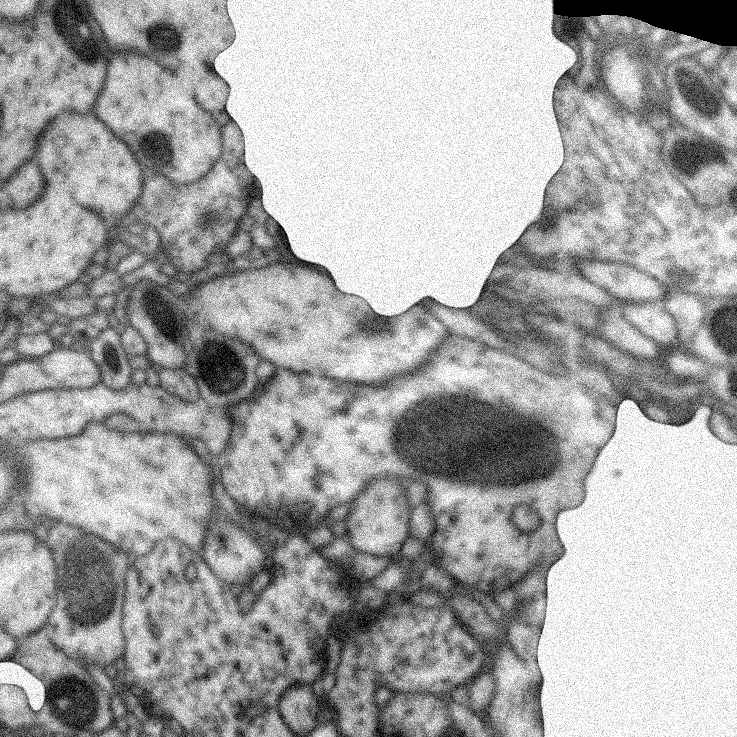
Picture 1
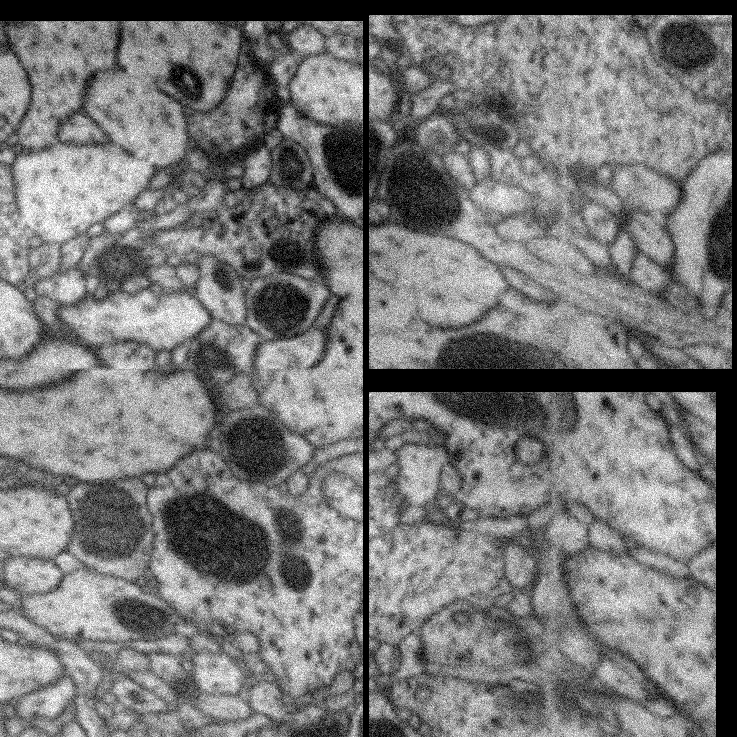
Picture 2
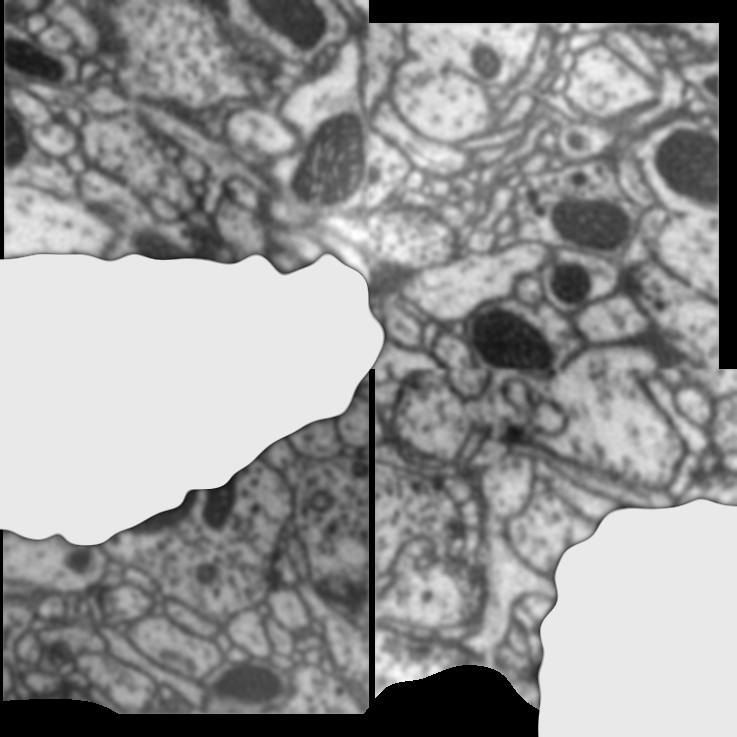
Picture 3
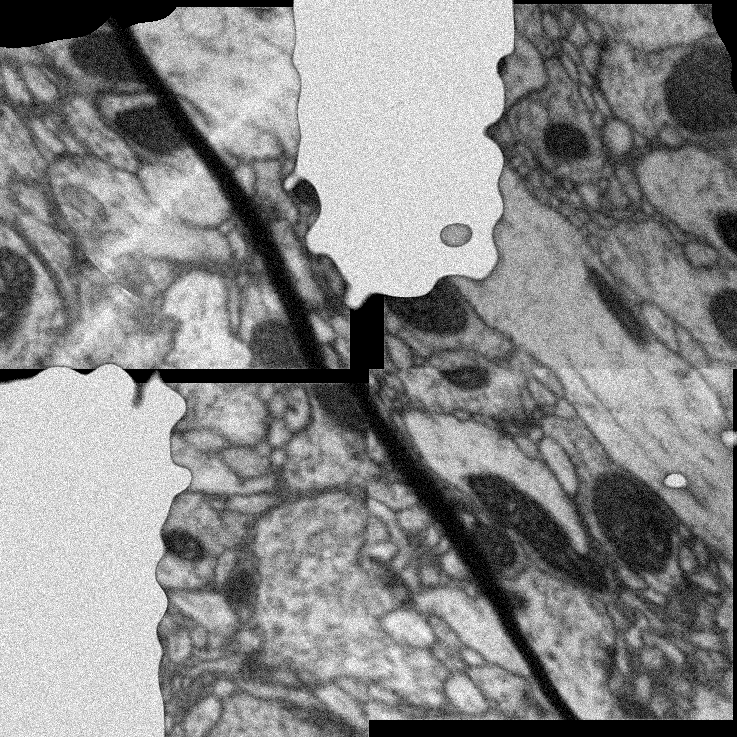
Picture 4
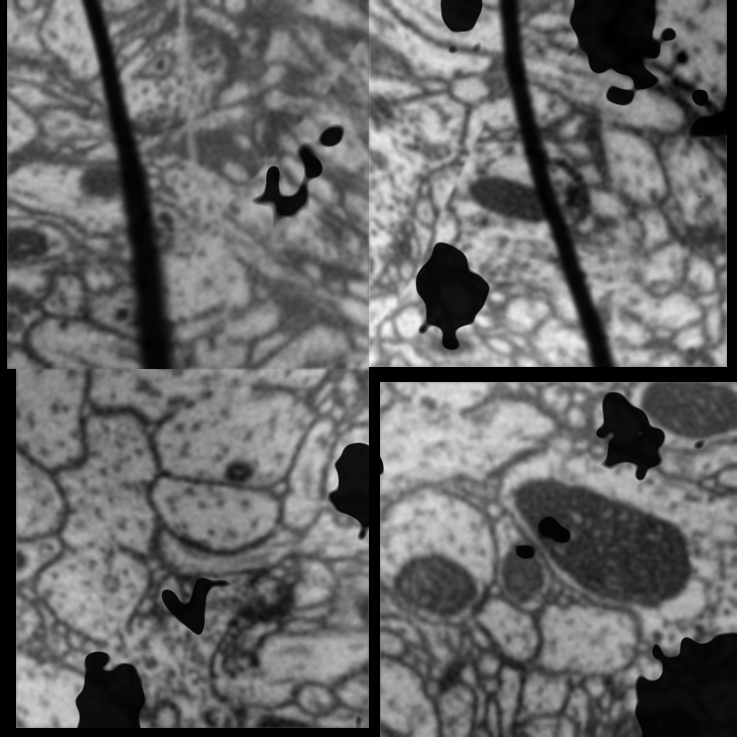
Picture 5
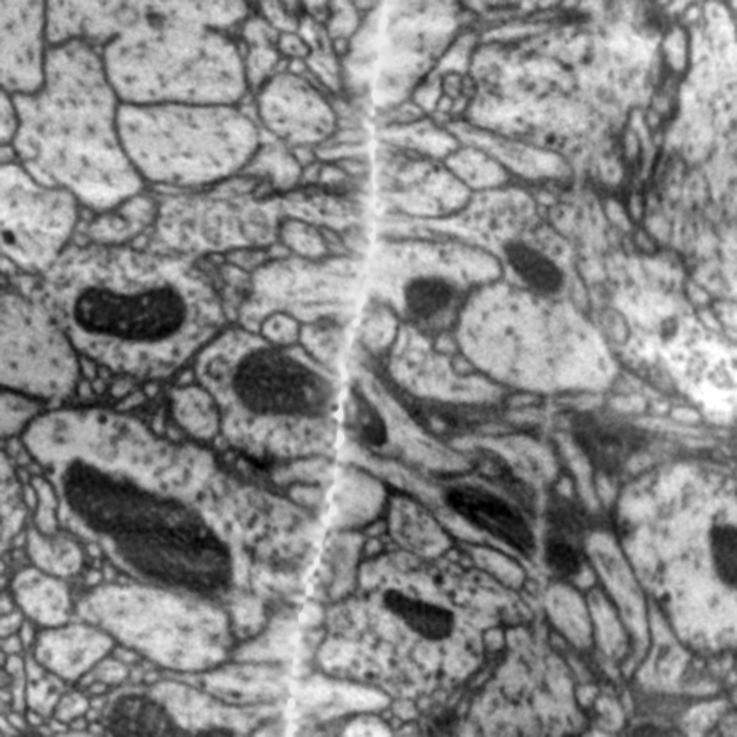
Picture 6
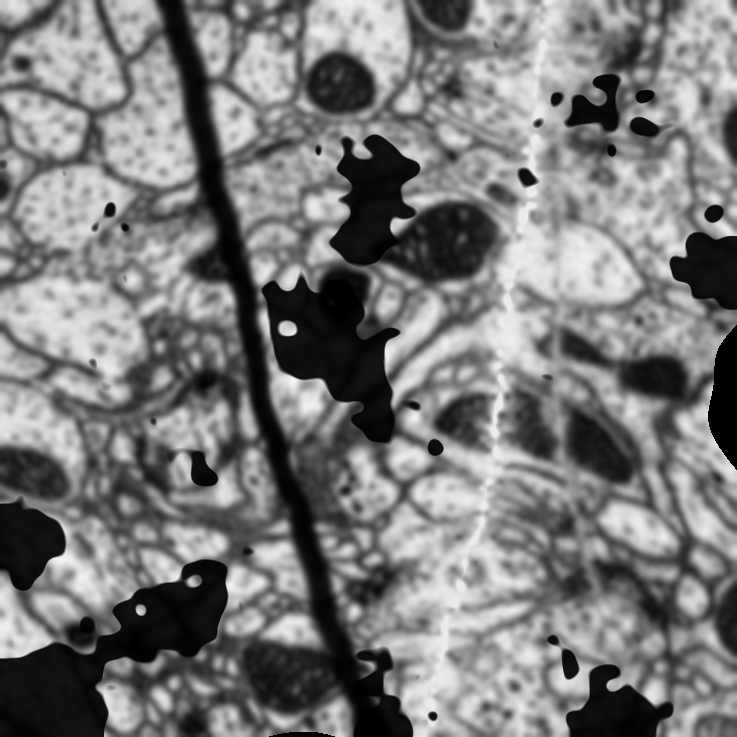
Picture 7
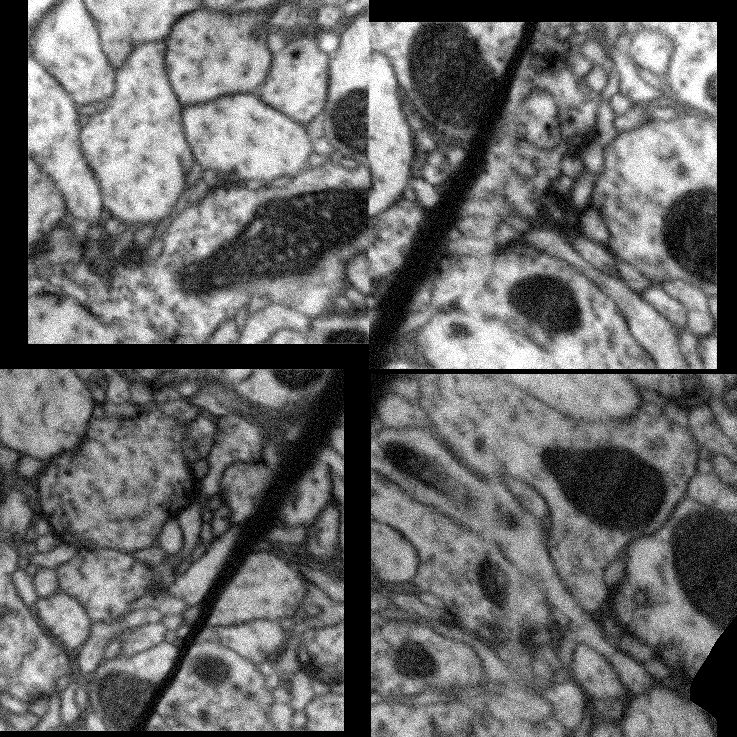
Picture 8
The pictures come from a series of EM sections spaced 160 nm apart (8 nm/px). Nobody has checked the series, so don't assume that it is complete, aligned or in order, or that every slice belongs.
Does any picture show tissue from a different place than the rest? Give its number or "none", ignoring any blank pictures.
4

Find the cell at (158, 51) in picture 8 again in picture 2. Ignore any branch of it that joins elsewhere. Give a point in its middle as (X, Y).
(73, 33)

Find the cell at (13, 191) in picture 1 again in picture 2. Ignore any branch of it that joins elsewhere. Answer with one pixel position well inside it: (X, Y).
(76, 130)

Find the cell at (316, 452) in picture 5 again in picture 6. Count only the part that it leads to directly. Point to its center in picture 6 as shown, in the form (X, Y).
(261, 36)

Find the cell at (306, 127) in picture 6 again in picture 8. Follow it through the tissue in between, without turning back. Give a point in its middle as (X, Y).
(297, 85)

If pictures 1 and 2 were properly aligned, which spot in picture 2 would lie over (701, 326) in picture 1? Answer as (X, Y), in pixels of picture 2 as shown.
(677, 228)

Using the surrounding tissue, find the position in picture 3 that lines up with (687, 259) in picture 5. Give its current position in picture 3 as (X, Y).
(546, 594)

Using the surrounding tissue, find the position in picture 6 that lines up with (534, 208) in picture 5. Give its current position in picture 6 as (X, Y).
(430, 622)

